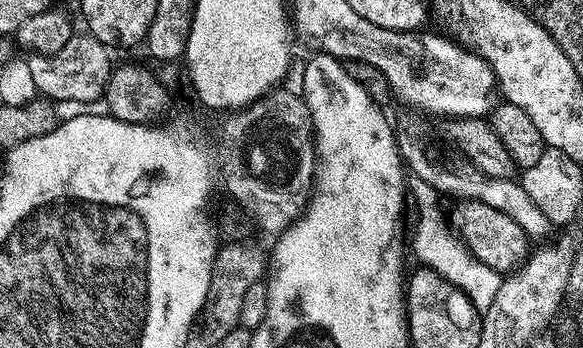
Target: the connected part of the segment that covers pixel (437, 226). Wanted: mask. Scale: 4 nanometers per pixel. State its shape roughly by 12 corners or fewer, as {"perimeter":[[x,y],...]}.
{"perimeter":[[415,179],[417,263],[472,302],[492,306],[503,273],[478,261],[440,193]]}

